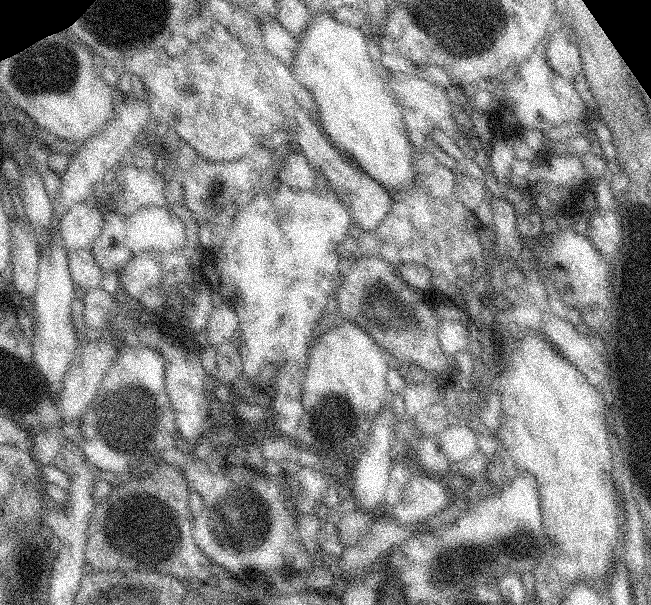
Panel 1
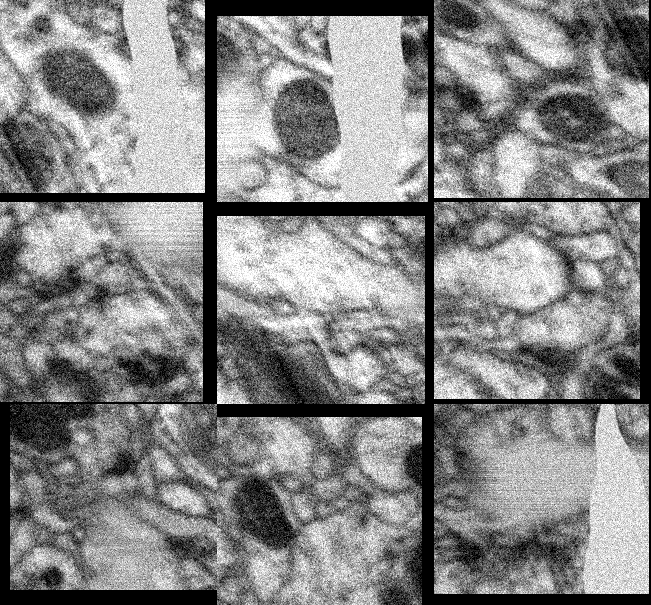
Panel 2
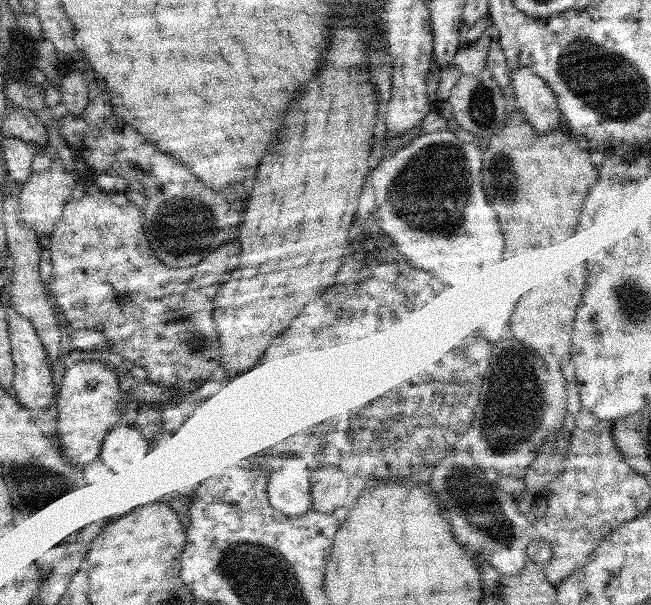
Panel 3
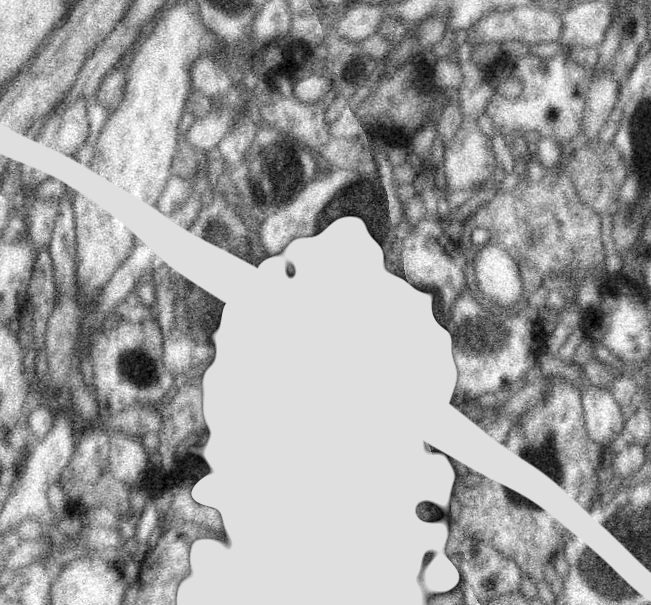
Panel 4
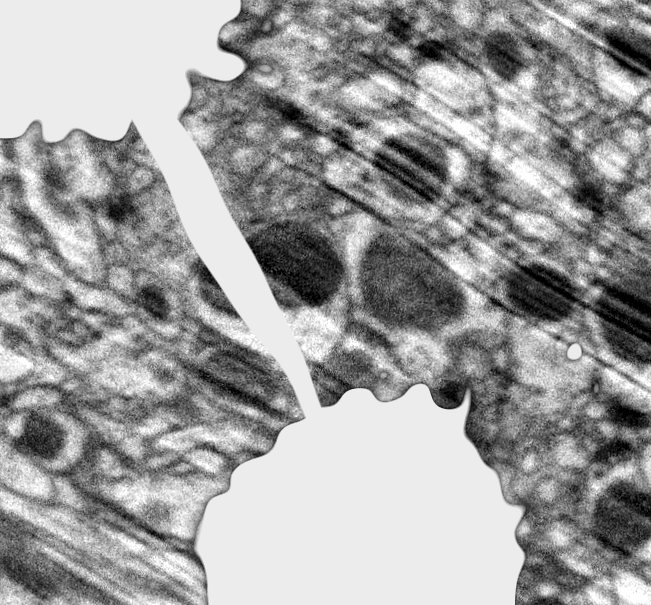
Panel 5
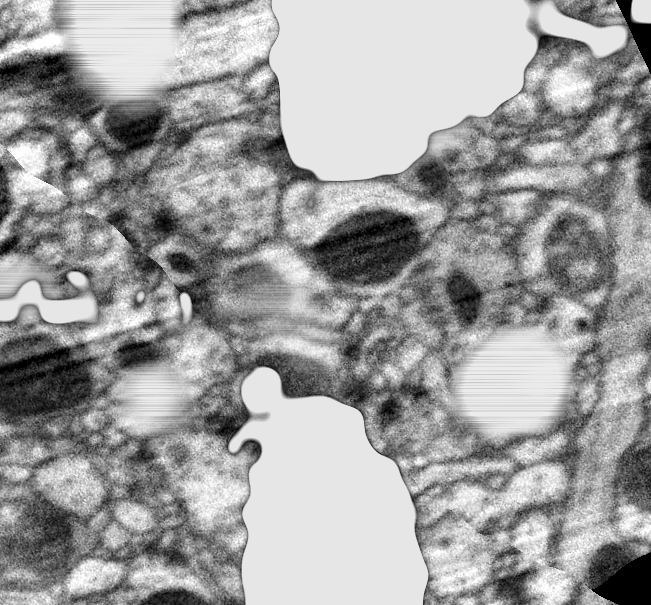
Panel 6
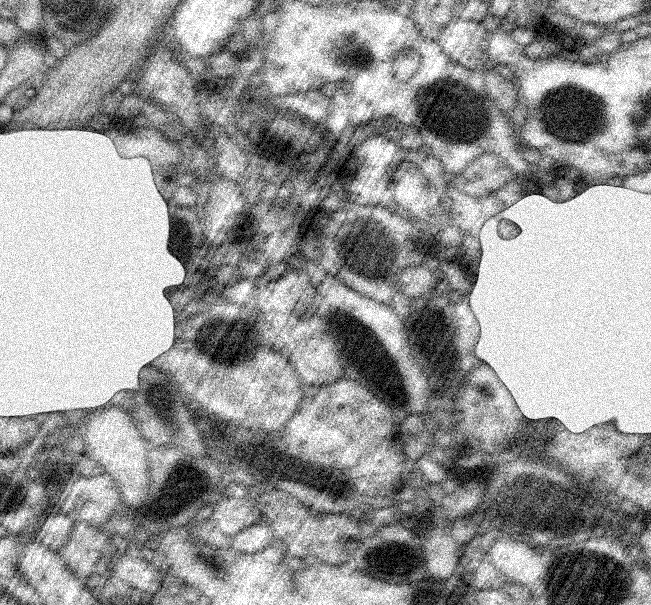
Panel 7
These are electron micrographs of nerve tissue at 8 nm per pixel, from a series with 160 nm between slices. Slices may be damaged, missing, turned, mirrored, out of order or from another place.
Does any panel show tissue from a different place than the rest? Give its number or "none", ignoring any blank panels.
3

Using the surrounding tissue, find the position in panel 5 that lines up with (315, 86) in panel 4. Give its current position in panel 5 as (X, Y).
(128, 337)

